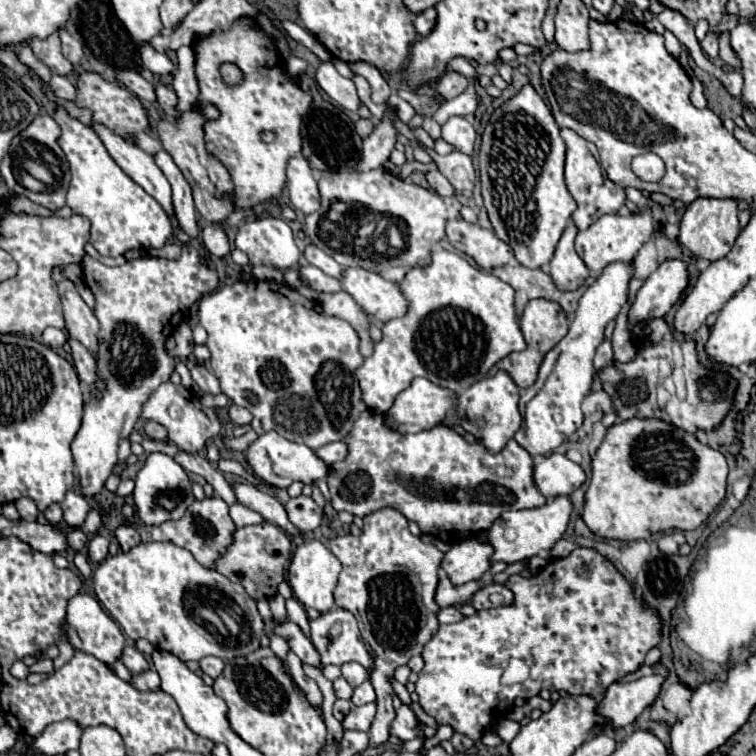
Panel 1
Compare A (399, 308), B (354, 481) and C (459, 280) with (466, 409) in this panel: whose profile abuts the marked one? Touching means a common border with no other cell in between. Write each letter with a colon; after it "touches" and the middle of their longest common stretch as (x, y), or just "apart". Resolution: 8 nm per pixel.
A: apart
B: touches (491, 450)
C: touches (477, 381)

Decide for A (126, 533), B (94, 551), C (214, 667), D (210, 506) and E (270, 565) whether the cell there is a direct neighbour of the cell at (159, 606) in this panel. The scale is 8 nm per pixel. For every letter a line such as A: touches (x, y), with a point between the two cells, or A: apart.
A: touches (129, 549)
B: touches (102, 560)
C: touches (212, 655)
D: touches (184, 549)
E: touches (236, 582)

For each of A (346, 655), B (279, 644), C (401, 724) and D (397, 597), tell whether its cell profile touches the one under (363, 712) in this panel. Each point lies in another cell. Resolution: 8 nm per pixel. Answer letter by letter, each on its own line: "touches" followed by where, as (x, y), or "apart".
A: apart
B: apart
C: apart
D: touches (374, 716)

